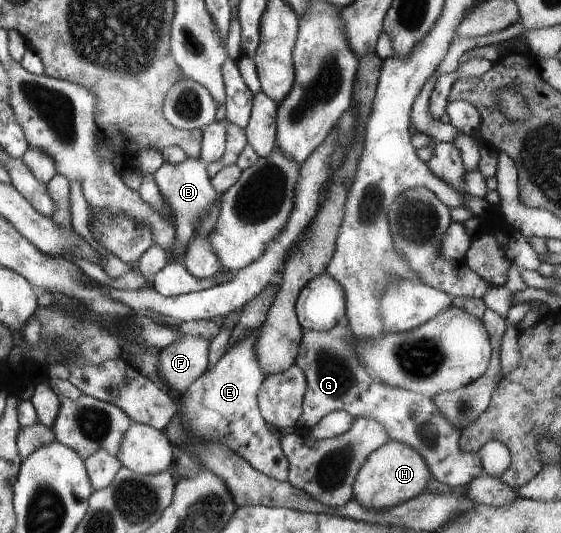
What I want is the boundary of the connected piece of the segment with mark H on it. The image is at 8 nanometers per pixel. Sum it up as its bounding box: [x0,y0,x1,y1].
[351,441,432,511]

